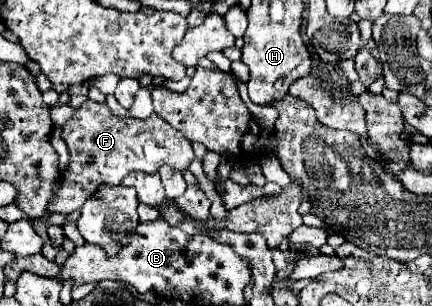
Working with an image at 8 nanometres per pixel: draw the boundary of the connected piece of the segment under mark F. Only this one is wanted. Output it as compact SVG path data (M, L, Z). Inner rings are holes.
M85 100L61 128L61 136L69 148L69 164L59 174L59 192L55 200L47 204L47 212L71 214L79 210L93 192L101 186L119 186L121 180L131 172L157 172L161 166L187 170L195 160L191 142L183 132L175 132L161 116L151 114L145 120L139 118L117 118L105 104Z

